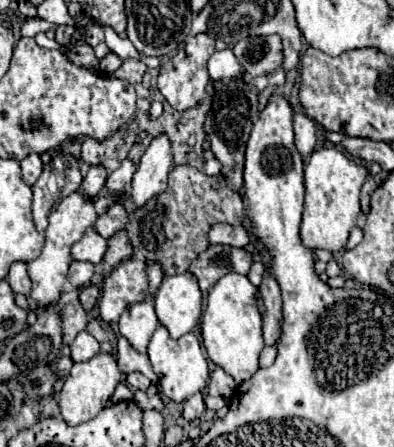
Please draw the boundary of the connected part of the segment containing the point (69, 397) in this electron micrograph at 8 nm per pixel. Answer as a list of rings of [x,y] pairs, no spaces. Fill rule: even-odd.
[[[98,353],[90,361],[74,363],[70,377],[66,379],[66,383],[60,391],[60,399],[58,399],[64,421],[68,425],[80,425],[80,423],[96,417],[106,407],[106,403],[110,401],[116,385],[120,383],[120,377],[122,377],[122,373],[120,373],[118,363],[116,363],[112,353]]]

